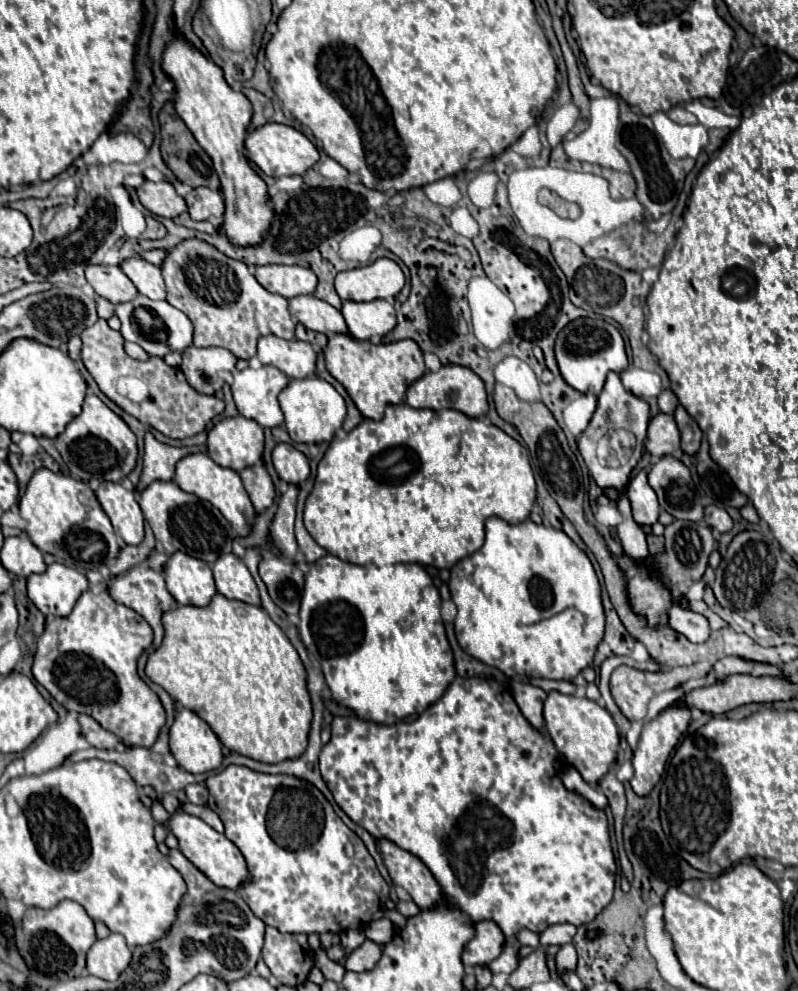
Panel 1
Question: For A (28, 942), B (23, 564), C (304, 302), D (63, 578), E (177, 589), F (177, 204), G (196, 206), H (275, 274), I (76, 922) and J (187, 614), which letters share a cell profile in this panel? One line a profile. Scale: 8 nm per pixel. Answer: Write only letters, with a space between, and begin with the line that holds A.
A I
B
C
D
E
F
G
H
J

